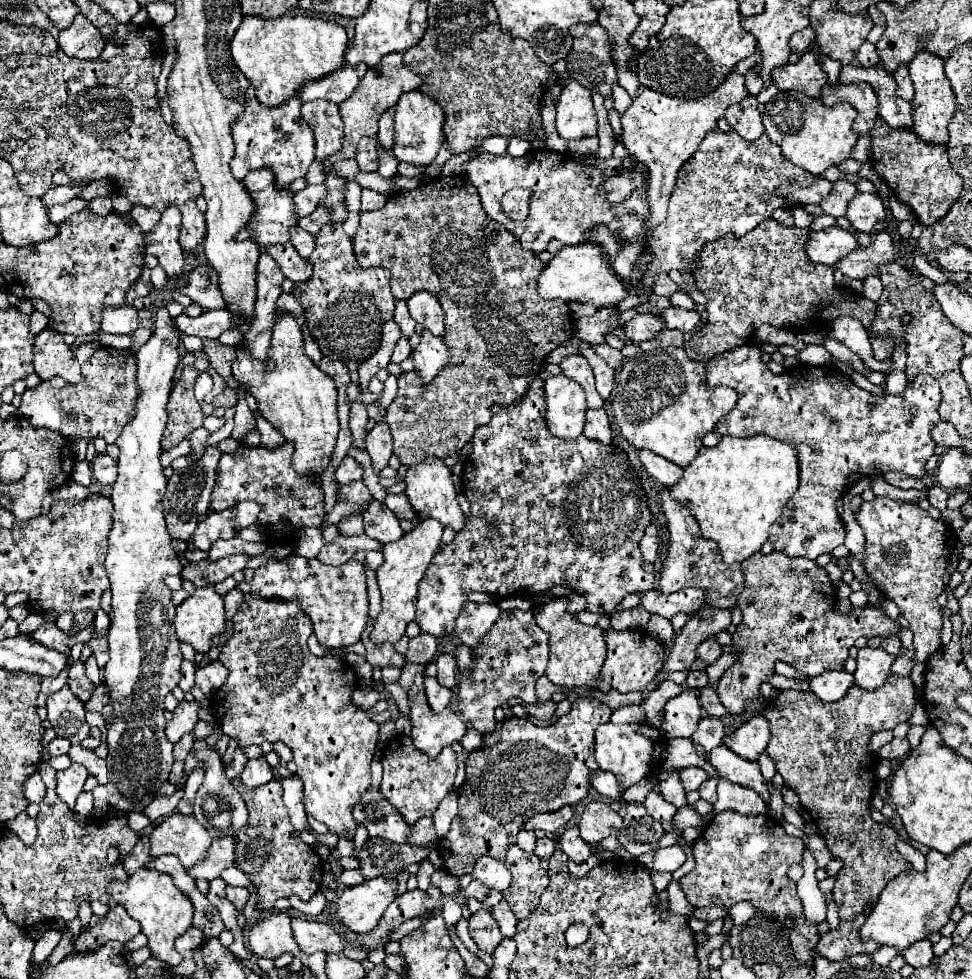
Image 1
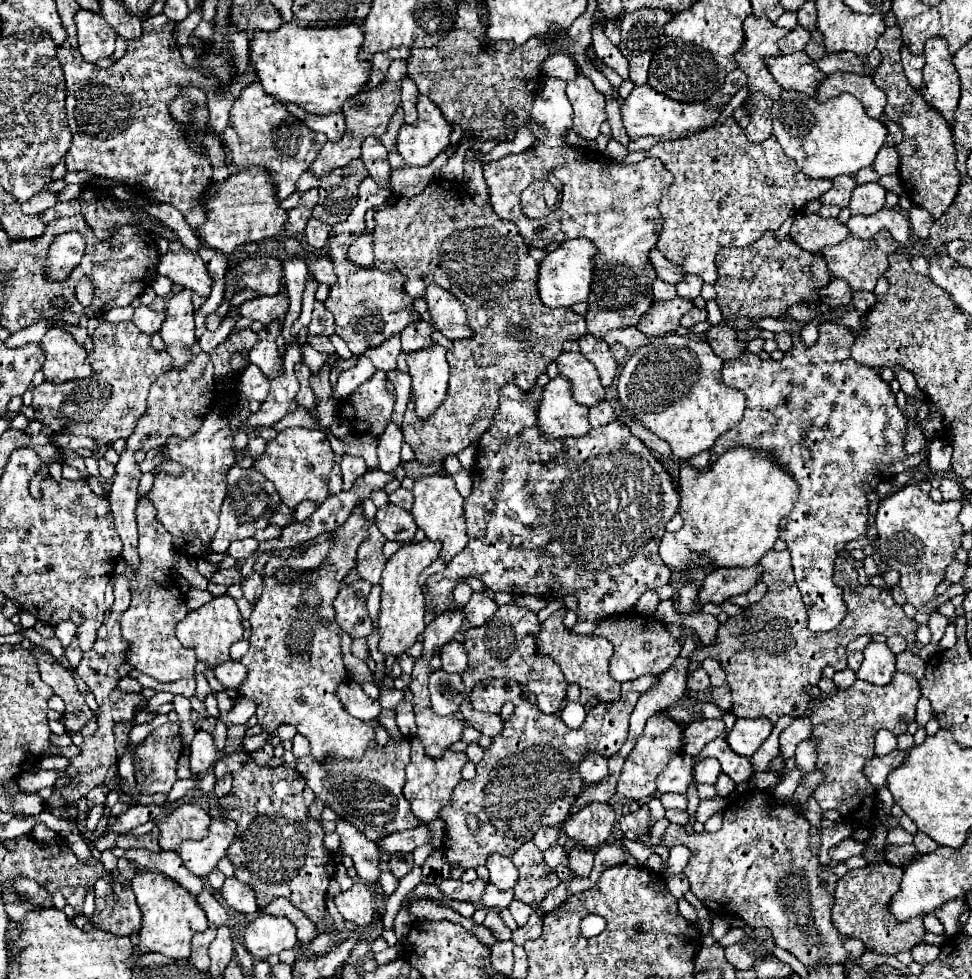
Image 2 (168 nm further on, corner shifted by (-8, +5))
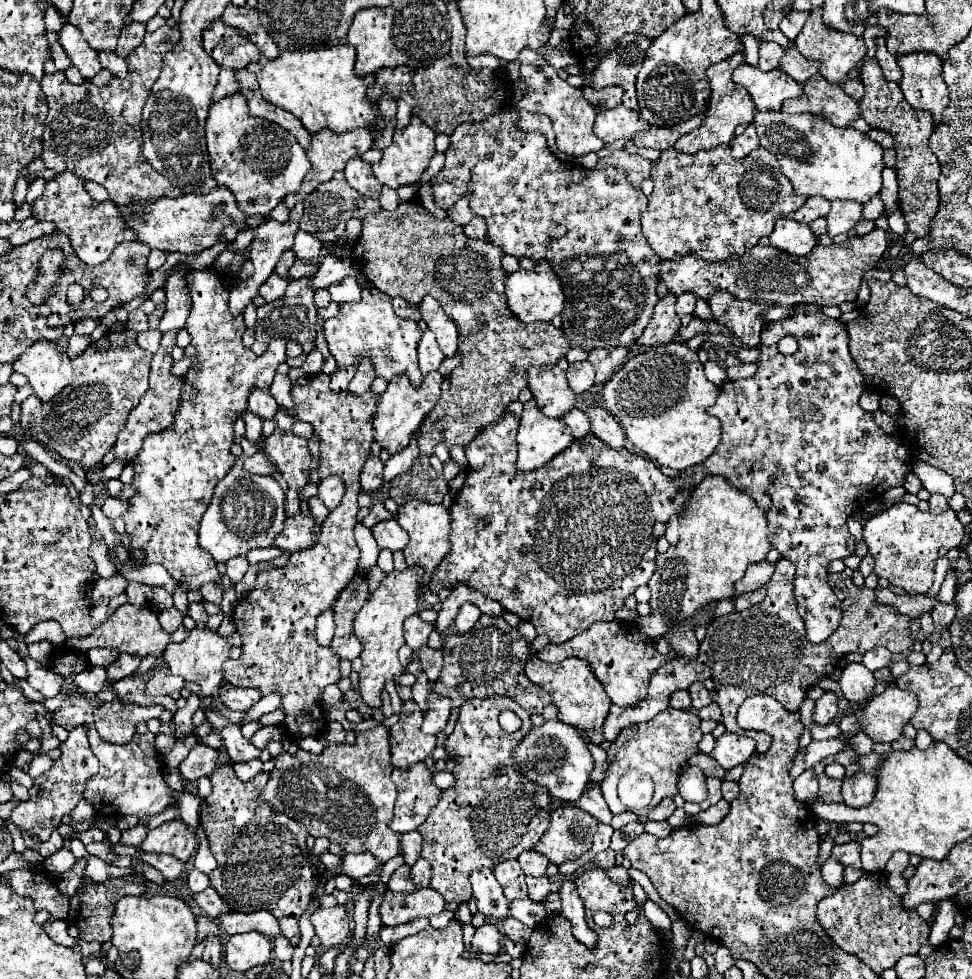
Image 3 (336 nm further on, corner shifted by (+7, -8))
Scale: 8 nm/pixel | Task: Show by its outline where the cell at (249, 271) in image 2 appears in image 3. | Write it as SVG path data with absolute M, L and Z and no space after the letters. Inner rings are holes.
M271 273L269 279L259 287L259 295L265 301L275 301L277 297L281 297L285 293L285 287L289 281L291 281L291 277L277 277L275 273Z

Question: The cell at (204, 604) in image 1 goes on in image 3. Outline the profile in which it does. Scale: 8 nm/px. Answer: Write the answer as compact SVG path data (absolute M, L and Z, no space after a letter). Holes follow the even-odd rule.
M193 629L193 631L189 631L185 641L169 643L163 653L163 659L167 661L171 673L183 677L185 681L199 683L203 689L203 695L217 695L217 691L221 687L221 677L223 677L221 665L229 659L229 649L231 649L231 645L229 645L227 637L219 635L217 631Z

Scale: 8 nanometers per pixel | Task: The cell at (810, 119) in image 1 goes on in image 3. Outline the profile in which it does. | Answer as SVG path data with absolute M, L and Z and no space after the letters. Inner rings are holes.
M757 111L755 113L757 135L761 147L773 153L779 161L779 171L793 183L797 195L821 195L825 199L855 199L859 203L869 201L881 189L881 171L883 165L883 149L875 141L871 141L865 133L847 127L835 127L825 117L815 117L813 113L789 115L783 111Z

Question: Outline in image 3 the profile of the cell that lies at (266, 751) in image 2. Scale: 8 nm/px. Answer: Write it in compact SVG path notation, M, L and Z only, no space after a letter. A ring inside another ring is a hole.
M233 723L225 725L221 729L221 737L225 741L225 749L227 749L227 755L235 761L235 763L247 763L251 759L257 759L259 757L259 749L255 749L249 739L245 739L241 735L241 729Z

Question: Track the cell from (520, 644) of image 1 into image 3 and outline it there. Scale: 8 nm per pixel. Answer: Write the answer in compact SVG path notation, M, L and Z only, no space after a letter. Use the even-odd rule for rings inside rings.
M483 615L477 625L473 627L473 633L465 635L453 635L443 645L443 669L441 677L433 683L435 693L449 697L453 701L453 711L449 717L449 723L445 727L445 733L449 735L455 727L455 719L461 707L463 699L469 697L491 697L491 695L507 695L517 699L517 703L529 713L541 713L545 705L551 703L551 697L545 689L535 685L525 677L523 665L529 659L531 651L521 637L517 627L511 627L503 617Z

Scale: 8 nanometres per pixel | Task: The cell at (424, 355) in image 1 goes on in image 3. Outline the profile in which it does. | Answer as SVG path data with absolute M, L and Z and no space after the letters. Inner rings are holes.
M439 371L425 375L423 383L419 387L413 387L413 383L409 381L409 377L405 373L399 373L389 381L389 387L381 395L381 401L379 401L379 407L375 413L375 421L373 421L375 441L383 449L387 449L389 453L397 453L409 445L413 429L417 429L421 419L435 407L439 395L441 395L441 381L443 381L443 377L439 375ZM431 397L435 397L435 399L431 399Z

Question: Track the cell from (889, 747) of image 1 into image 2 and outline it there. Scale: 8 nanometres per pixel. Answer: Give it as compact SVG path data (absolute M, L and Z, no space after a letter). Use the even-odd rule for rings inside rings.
M894 750L888 756L874 756L870 762L866 762L862 772L870 780L870 784L878 790L878 788L886 786L886 776L904 762L904 756L906 756L906 752L902 752L902 750Z

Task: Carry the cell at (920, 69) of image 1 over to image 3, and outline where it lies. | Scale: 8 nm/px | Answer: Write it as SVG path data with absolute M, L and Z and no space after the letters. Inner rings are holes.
M911 53L897 57L903 79L901 89L907 103L933 115L935 125L941 121L943 109L949 105L949 91L941 75L941 59L935 53Z

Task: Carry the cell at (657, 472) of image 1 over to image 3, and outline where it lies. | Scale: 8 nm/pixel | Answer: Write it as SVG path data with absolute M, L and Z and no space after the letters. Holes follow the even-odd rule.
M591 407L587 415L591 419L591 433L595 437L601 437L601 441L607 443L615 451L627 449L625 433L613 415L609 415L605 409L599 409L599 407Z

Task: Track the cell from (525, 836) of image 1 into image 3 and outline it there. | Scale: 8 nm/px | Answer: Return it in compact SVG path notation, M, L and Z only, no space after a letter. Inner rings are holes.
M527 849L525 853L521 853L521 855L517 857L517 861L519 861L523 873L525 873L525 875L533 875L533 877L543 875L545 869L547 869L547 865L549 865L549 859L547 859L545 855L533 851L533 849Z

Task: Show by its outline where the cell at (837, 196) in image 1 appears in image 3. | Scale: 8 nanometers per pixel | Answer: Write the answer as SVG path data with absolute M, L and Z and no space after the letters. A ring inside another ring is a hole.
M809 197L801 209L797 209L795 213L791 213L791 217L799 223L811 223L817 217L825 217L831 209L831 201L825 197Z

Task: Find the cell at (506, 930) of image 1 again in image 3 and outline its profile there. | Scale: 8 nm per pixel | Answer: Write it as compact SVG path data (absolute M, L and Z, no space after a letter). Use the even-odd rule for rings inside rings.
M513 917L503 919L501 929L503 929L503 933L505 933L505 935L507 935L511 941L521 943L521 945L525 945L525 943L529 941L529 935L531 935L531 931L533 931L531 927L523 925L521 921L517 921L517 919L513 919Z

